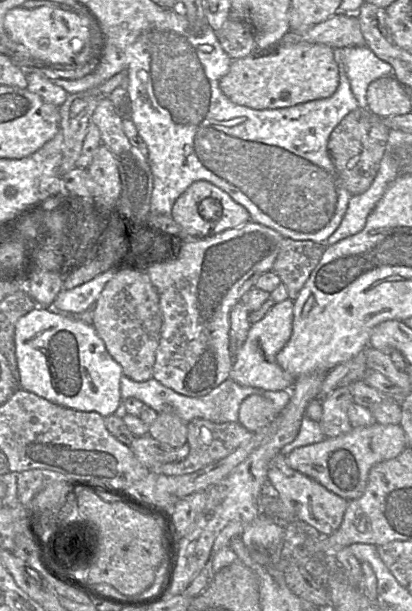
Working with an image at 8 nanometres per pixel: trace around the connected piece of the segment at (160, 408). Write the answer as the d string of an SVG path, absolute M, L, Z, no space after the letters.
M124 374L120 378L120 394L122 400L130 397L136 398L157 413L173 413L187 424L197 418L213 423L239 422L240 405L250 395L260 395L271 400L279 413L287 406L291 399L290 390L268 391L255 387L244 387L230 378L202 397L188 397L165 387L154 378L143 382L136 382Z

